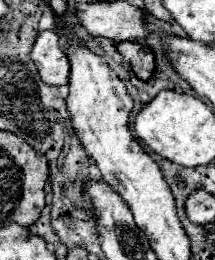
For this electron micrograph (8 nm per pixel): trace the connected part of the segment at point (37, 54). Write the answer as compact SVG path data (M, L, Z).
M52 30L40 32L30 50L30 58L36 64L40 78L52 86L68 84L68 58L64 56L64 48L60 36Z

